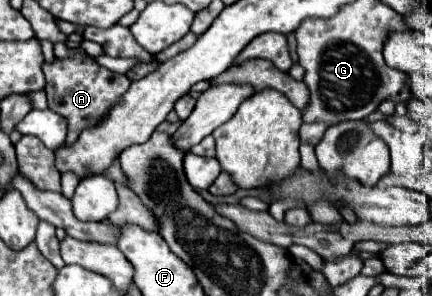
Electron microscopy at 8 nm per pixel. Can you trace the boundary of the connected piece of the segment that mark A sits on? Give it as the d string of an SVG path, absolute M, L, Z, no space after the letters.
M75 54L69 58L56 58L55 62L45 62L43 74L47 80L45 92L47 92L49 108L61 114L63 118L67 118L67 124L69 124L67 144L69 146L79 138L81 130L97 124L103 118L103 114L107 114L113 108L113 104L127 92L131 84L131 80L125 74L115 74L99 66L87 54Z

